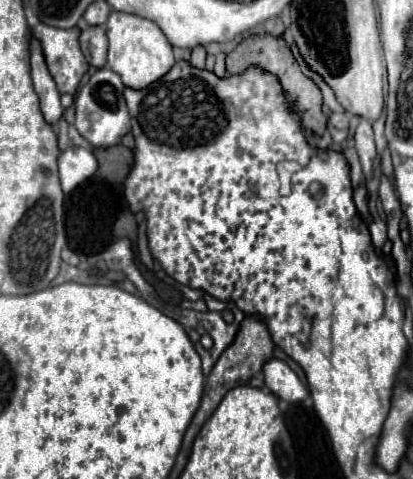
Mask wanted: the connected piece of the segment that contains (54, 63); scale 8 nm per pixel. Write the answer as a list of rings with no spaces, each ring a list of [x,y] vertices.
[[[46,23],[32,25],[32,35],[40,41],[42,53],[58,91],[74,95],[82,75],[88,71],[88,63],[80,53],[80,27],[60,29]]]

